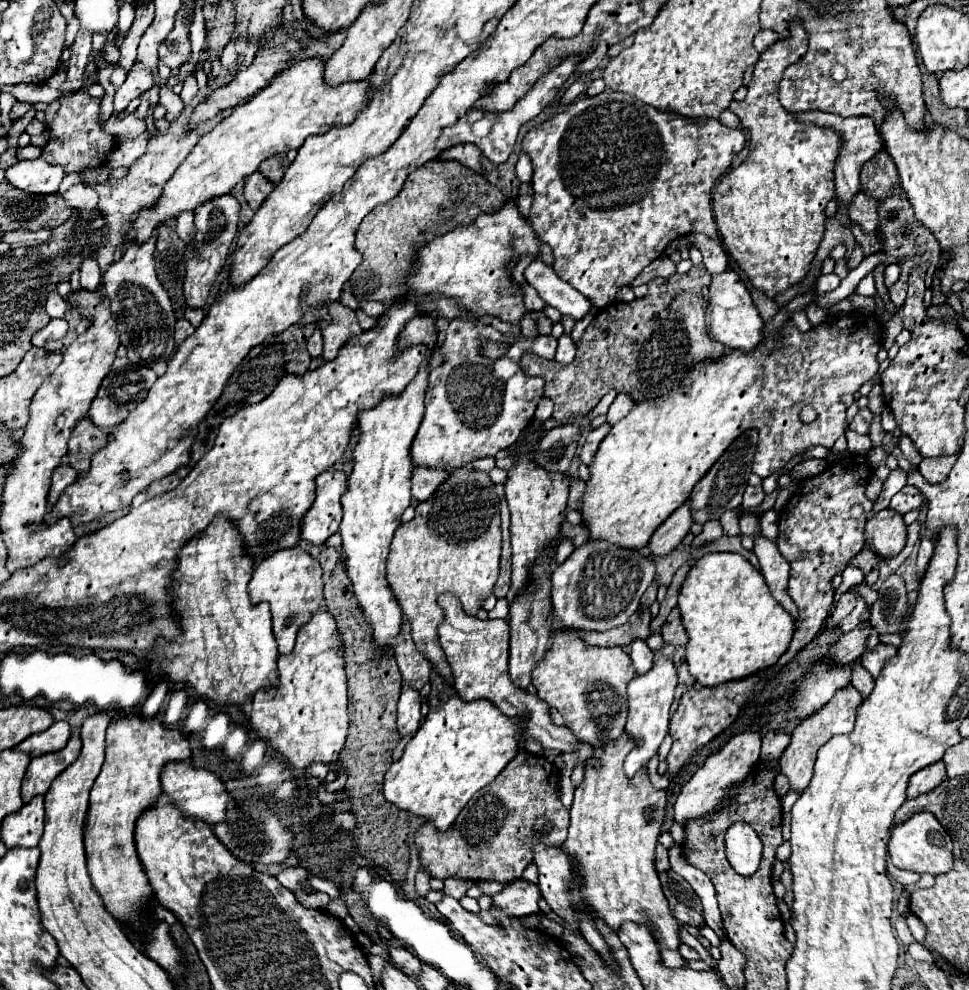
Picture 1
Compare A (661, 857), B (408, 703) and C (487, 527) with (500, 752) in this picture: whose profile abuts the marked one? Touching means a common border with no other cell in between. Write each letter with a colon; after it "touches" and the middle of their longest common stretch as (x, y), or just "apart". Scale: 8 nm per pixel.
A: apart
B: touches (418, 728)
C: touches (444, 680)

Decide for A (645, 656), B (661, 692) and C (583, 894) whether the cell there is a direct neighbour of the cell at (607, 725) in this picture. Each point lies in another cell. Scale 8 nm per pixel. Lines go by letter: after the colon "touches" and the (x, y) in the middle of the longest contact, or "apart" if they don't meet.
A: touches (631, 661)
B: touches (626, 702)
C: touches (612, 742)

